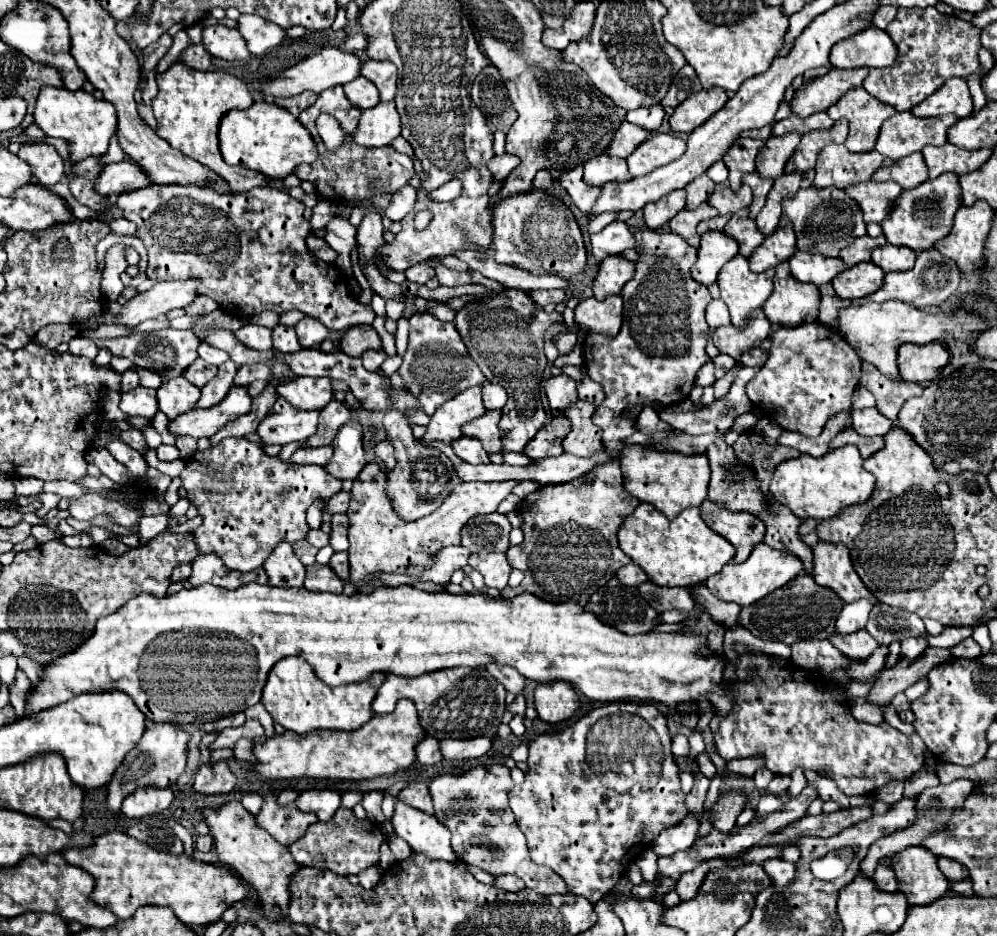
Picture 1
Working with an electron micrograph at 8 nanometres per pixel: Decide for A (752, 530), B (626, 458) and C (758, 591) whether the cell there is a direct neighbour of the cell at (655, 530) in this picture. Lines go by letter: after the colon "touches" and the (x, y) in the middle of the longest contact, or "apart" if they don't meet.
A: touches (717, 533)
B: touches (663, 513)
C: touches (719, 571)

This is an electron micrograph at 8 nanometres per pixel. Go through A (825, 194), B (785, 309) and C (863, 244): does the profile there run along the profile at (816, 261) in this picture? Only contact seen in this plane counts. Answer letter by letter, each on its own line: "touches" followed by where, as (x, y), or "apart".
A: touches (817, 252)
B: touches (799, 279)
C: touches (843, 261)

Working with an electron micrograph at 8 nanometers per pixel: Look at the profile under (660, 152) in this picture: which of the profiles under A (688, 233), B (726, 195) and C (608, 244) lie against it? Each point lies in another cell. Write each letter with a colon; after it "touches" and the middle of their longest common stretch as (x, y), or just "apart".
A: apart
B: apart
C: apart

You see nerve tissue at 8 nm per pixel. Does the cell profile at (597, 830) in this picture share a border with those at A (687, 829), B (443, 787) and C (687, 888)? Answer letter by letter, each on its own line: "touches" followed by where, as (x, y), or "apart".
A: touches (668, 828)
B: touches (527, 845)
C: apart

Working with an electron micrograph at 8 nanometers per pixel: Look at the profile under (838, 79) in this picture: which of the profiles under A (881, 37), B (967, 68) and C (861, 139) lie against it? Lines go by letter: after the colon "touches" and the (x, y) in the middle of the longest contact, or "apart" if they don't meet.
A: touches (849, 68)
B: touches (866, 76)
C: touches (843, 95)

